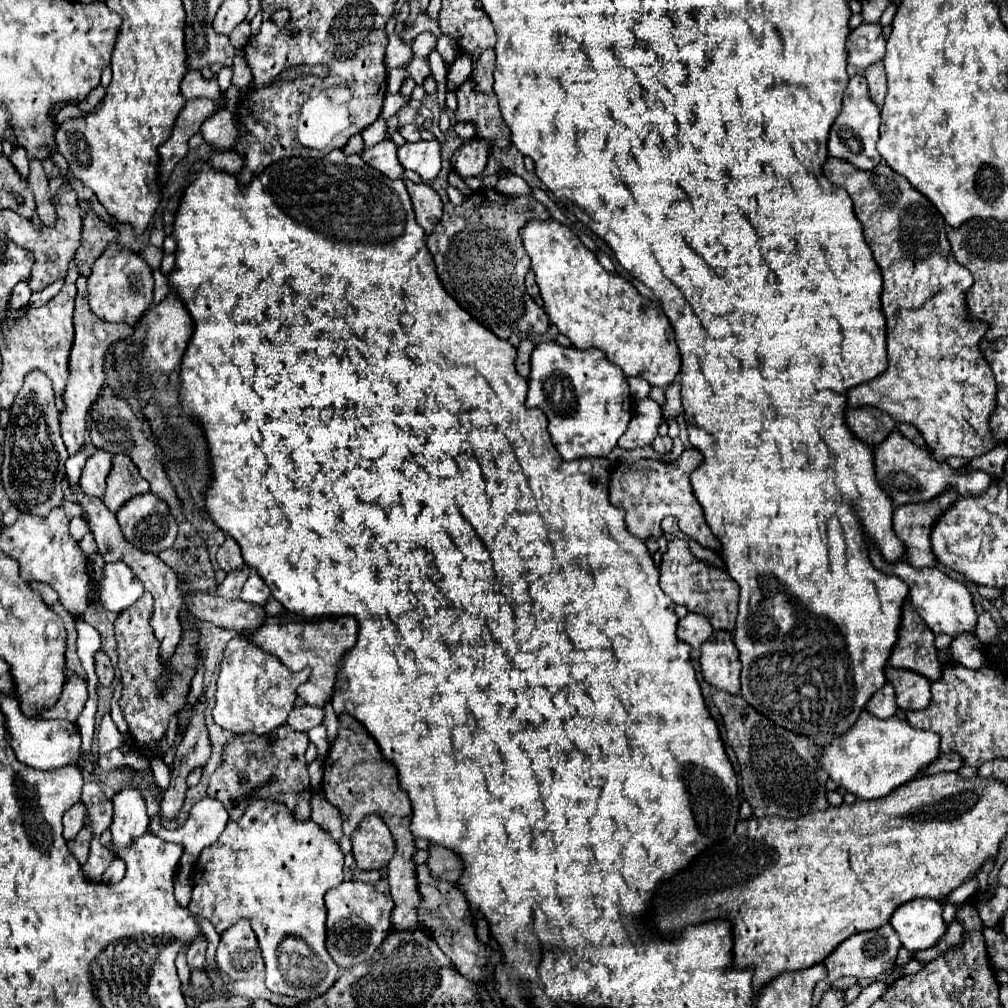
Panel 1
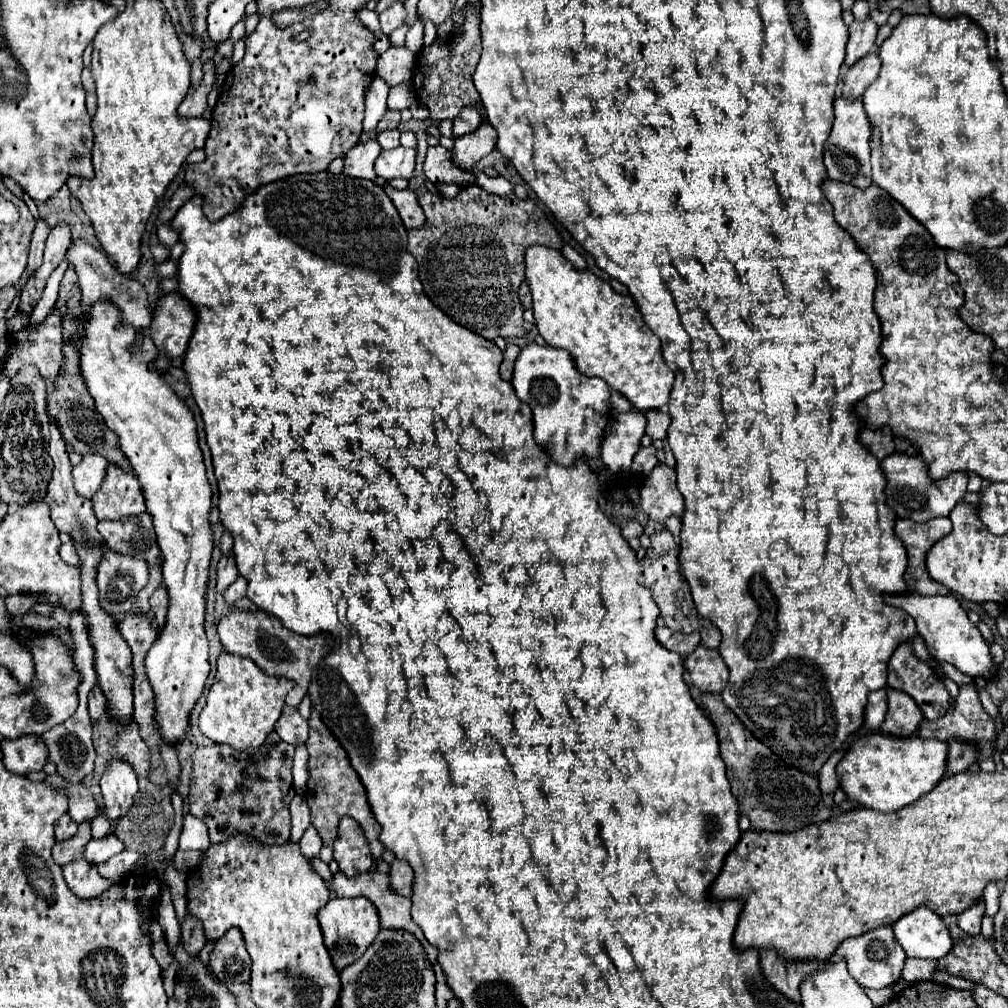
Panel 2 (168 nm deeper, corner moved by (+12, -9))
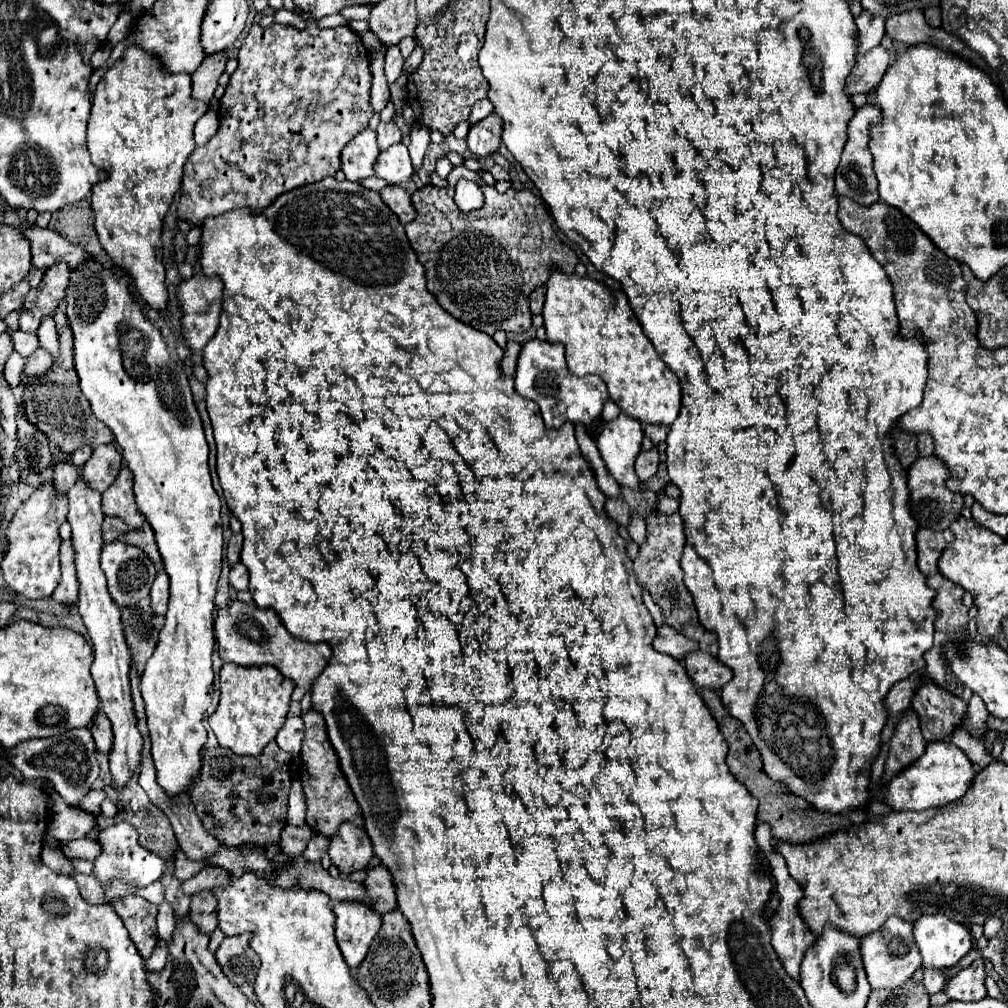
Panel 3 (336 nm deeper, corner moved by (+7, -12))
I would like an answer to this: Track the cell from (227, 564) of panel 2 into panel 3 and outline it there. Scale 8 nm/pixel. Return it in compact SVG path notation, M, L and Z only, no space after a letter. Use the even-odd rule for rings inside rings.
M232 534L228 548L226 548L226 558L230 566L240 562L240 550L242 550L242 534Z

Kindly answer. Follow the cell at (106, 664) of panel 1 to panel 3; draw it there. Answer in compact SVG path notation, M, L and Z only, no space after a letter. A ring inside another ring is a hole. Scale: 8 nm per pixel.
M102 710L94 716L90 730L92 730L98 752L108 752L112 746L112 728L110 728L110 720L106 718L106 714Z

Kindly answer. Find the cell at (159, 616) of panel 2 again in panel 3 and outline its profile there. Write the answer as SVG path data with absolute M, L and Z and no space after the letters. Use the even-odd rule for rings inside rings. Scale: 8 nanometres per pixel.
M162 572L154 580L154 586L150 590L150 608L156 618L164 618L166 614L166 604L168 604L168 574Z

